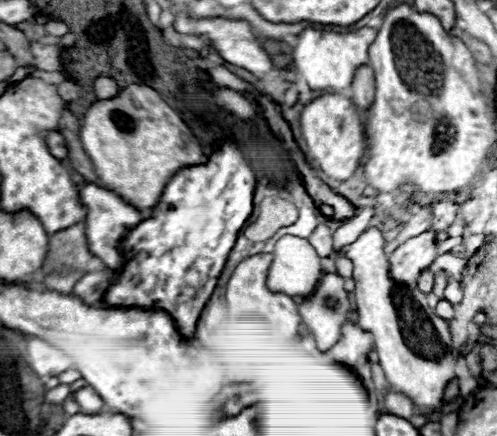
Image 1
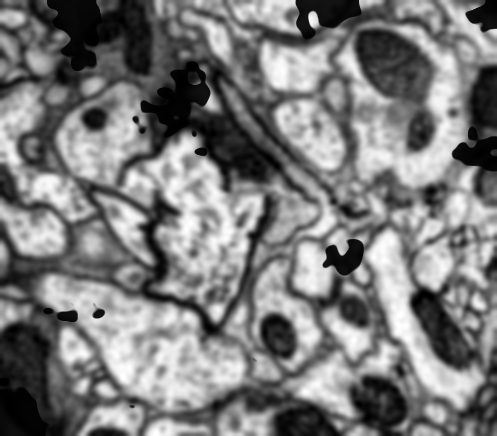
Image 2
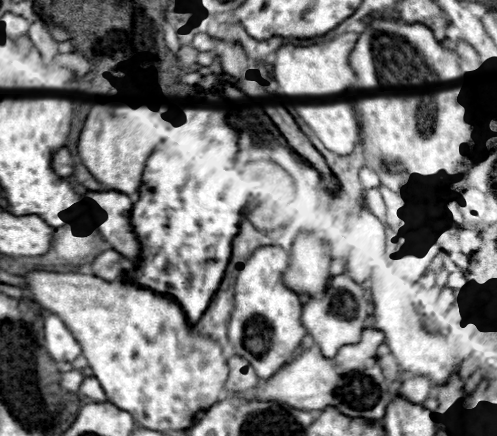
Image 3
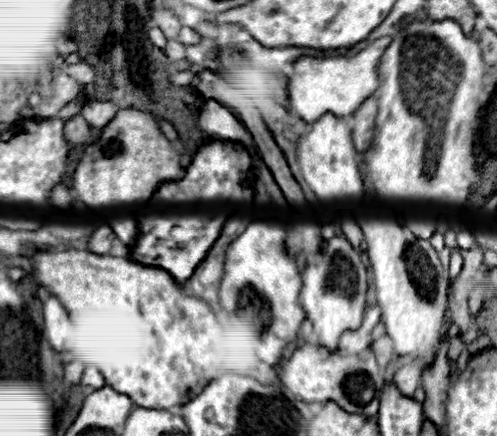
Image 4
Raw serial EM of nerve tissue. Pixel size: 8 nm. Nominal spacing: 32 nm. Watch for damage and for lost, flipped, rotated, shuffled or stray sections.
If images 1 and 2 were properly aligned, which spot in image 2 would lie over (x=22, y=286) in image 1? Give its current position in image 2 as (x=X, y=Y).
(x=55, y=269)

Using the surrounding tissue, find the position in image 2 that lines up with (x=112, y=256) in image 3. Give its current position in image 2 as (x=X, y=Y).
(x=137, y=267)

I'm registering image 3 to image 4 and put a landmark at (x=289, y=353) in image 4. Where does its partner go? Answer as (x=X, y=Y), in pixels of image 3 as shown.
(x=288, y=367)

